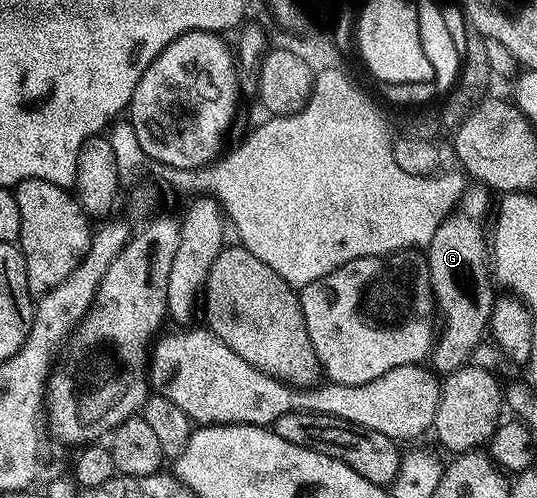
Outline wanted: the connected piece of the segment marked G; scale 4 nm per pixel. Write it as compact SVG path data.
M475 183L470 187L464 188L463 199L459 202L454 213L451 213L445 220L441 223L441 227L437 227L437 231L433 235L433 239L425 247L425 253L427 253L427 261L425 260L425 268L429 279L431 280L431 295L435 298L435 308L437 310L438 320L441 322L441 328L438 330L437 336L434 338L433 344L431 346L431 351L429 354L429 365L436 374L446 375L463 368L464 365L468 364L472 360L471 357L475 353L475 348L482 343L483 337L488 336L489 326L491 323L491 308L494 307L497 300L497 293L491 290L491 285L493 286L493 277L489 272L489 241L485 236L485 229L483 233L483 216L487 213L487 196L489 196L488 190L484 186Z

